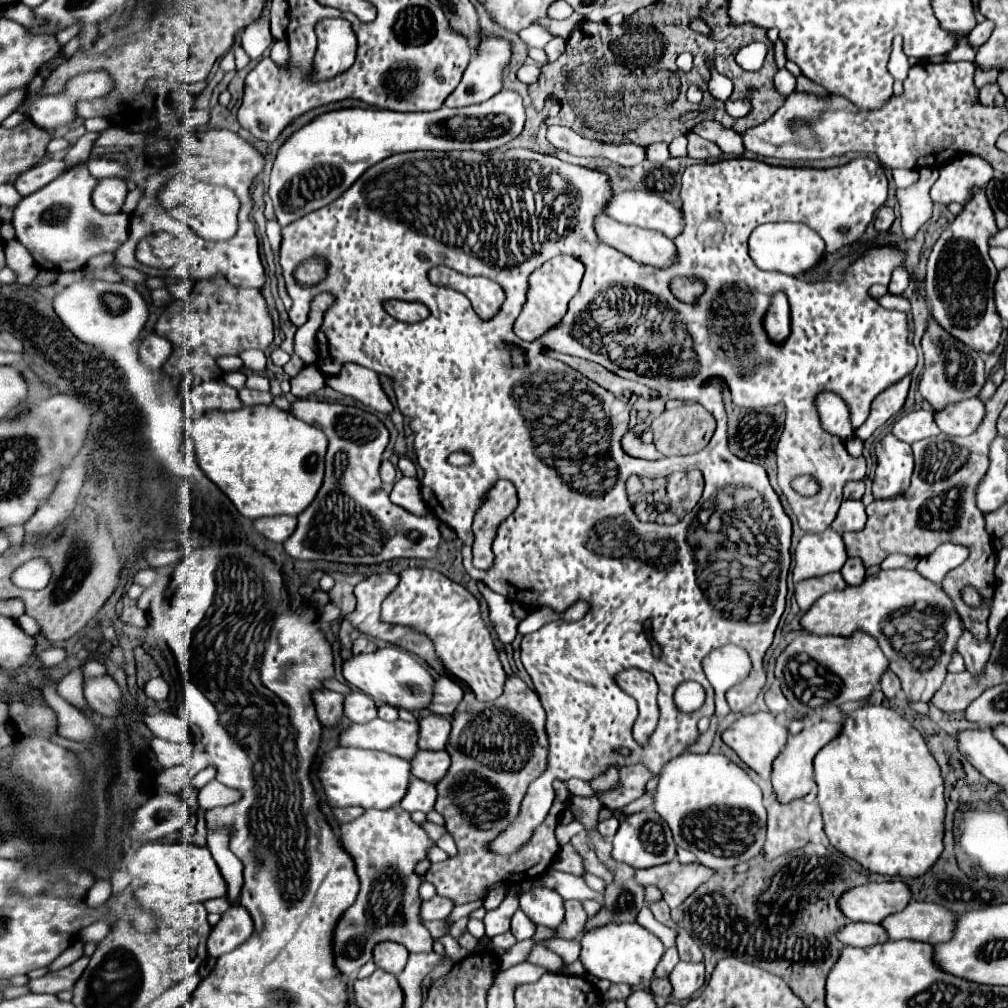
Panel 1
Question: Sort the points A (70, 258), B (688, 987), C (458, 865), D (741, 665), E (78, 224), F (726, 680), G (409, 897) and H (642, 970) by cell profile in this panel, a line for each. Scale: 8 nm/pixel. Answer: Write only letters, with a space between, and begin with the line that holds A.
A E
B
C
D F
G
H

